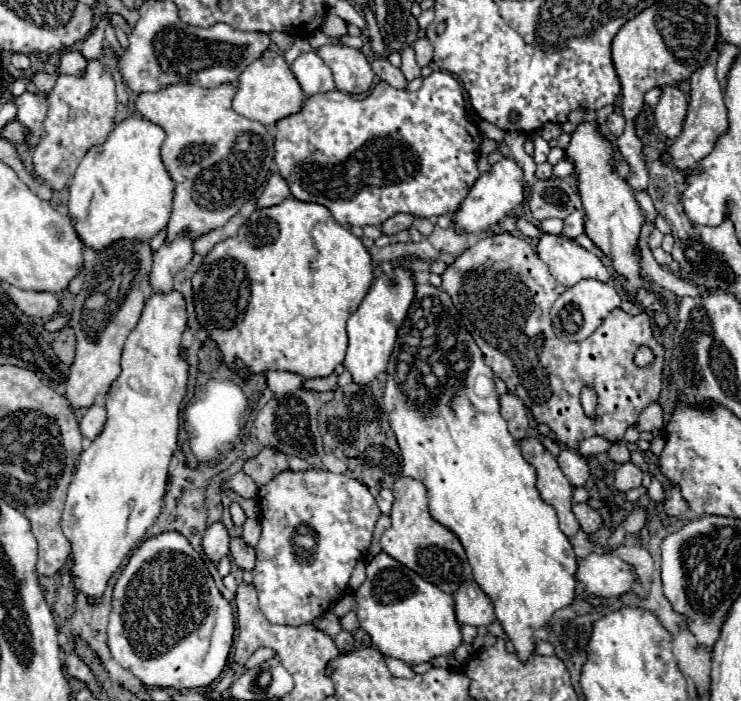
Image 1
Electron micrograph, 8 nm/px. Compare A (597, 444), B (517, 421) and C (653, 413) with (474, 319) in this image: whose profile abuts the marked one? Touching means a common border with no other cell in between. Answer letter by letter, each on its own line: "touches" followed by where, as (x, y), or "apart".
A: touches (590, 437)
B: touches (520, 398)
C: touches (643, 409)

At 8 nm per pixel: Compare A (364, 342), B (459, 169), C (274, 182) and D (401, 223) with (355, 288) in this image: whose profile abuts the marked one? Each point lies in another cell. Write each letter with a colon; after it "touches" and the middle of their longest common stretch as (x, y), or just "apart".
A: touches (349, 317)
B: touches (321, 205)
C: touches (273, 205)
D: apart

